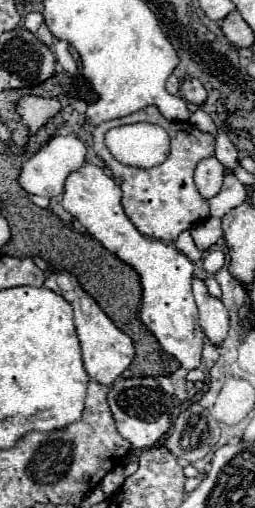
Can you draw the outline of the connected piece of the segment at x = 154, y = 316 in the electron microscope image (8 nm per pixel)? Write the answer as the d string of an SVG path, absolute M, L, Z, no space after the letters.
M86 164L78 172L72 172L66 178L62 206L68 210L106 250L116 254L120 260L130 264L142 282L142 310L140 320L150 328L150 332L160 342L162 350L174 356L186 370L200 368L204 332L198 324L196 302L192 296L192 262L174 246L142 236L136 226L124 214L120 204L122 190L108 178L100 166Z

